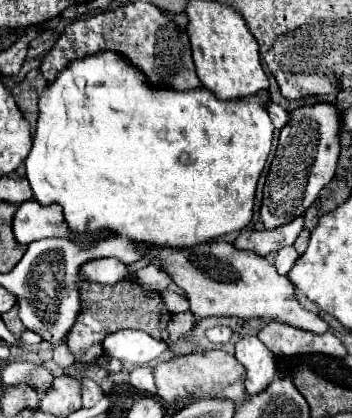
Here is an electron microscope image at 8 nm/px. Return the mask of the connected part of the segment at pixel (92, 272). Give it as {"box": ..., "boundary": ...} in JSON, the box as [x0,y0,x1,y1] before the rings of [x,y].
{"box":[80,258,130,284],"boundary":[[[102,258],[102,260],[90,260],[82,264],[80,276],[84,280],[100,282],[100,284],[116,284],[120,280],[130,278],[126,264],[122,264],[116,258]]]}

